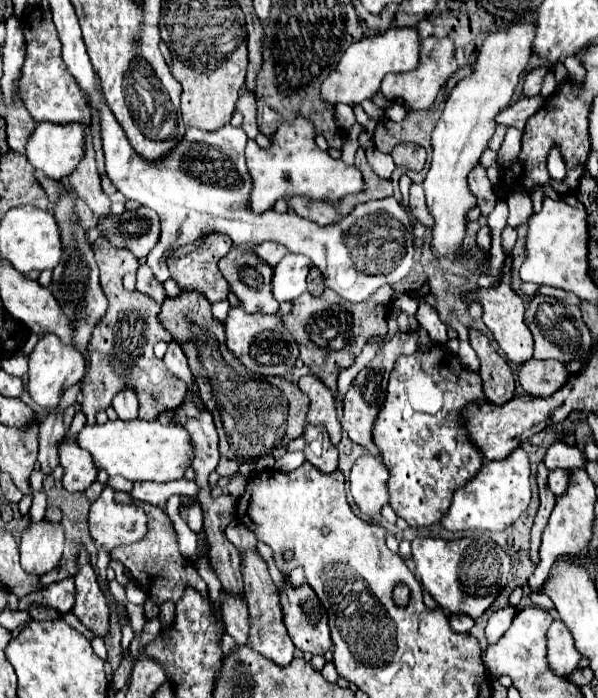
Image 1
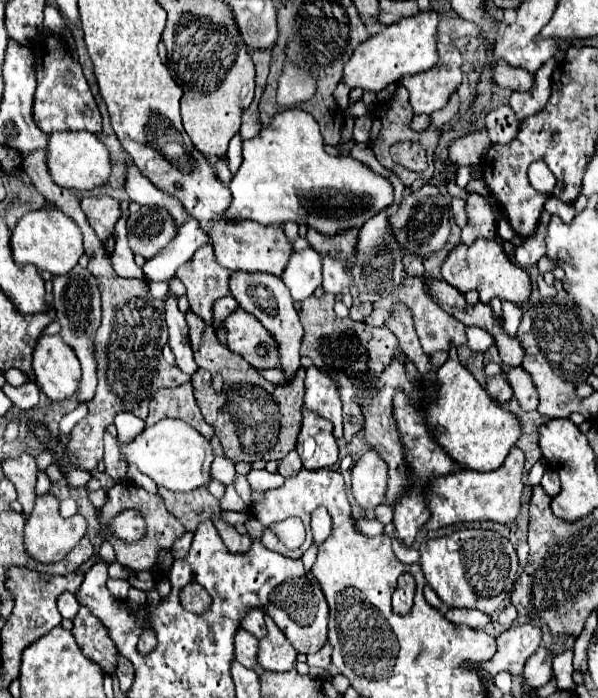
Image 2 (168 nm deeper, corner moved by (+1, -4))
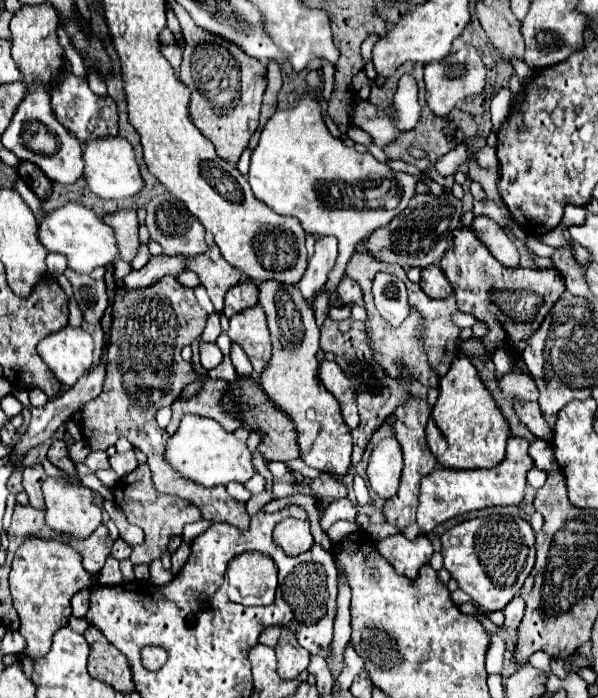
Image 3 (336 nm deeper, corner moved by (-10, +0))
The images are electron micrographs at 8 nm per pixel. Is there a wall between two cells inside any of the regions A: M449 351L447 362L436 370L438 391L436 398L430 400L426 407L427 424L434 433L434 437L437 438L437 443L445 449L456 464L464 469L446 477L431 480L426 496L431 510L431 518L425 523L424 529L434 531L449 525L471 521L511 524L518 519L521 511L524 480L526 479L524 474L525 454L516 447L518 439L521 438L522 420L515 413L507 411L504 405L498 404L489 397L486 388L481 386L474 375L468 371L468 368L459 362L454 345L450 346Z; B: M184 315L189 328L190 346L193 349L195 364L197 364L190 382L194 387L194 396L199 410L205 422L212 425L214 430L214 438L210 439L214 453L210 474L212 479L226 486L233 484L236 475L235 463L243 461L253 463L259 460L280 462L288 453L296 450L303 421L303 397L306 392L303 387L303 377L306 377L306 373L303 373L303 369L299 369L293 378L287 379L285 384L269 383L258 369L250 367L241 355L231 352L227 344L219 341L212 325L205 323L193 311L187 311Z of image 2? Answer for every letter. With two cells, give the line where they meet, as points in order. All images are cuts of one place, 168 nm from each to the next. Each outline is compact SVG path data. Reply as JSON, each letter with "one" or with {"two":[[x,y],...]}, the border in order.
{"A":{"two":[[515,445],[502,463],[492,470],[478,471],[464,468]]},"B":{"two":[[214,438],[219,442],[224,456],[234,463]]}}

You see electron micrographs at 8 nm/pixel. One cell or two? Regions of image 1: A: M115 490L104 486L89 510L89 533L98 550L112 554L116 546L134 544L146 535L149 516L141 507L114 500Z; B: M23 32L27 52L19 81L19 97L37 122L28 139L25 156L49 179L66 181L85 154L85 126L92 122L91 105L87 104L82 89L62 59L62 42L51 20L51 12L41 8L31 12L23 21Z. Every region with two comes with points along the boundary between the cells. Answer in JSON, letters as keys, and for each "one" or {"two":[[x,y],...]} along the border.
{"A":"one","B":{"two":[[37,123],[43,120],[57,124],[74,121],[84,126]]}}

